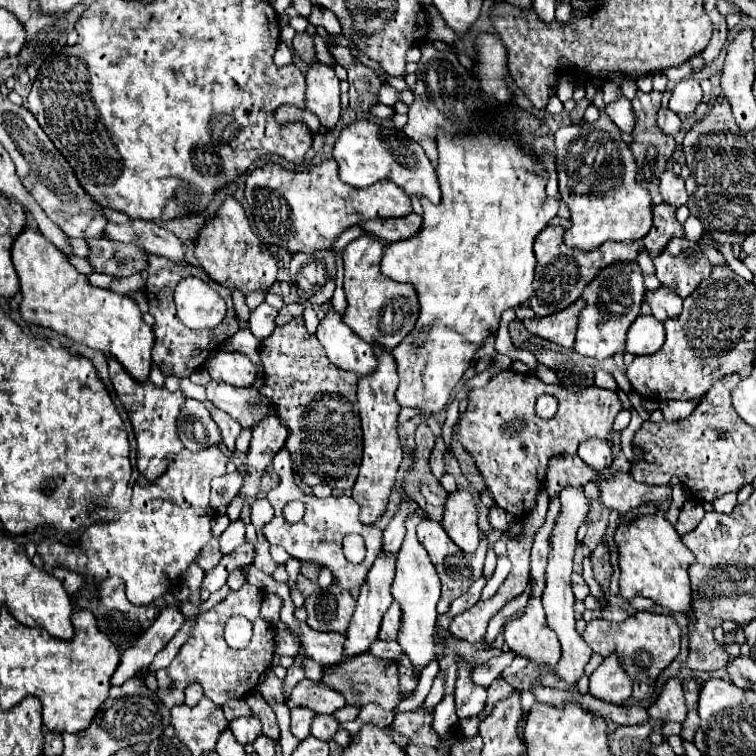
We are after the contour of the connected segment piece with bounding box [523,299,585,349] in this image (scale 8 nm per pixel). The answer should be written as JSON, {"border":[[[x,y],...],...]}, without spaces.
{"border":[[[577,299],[573,305],[567,309],[547,315],[547,317],[537,317],[537,319],[525,319],[523,325],[525,329],[541,339],[547,339],[563,349],[573,349],[575,341],[575,331],[577,331],[577,317],[579,311],[585,307],[583,299]]]}

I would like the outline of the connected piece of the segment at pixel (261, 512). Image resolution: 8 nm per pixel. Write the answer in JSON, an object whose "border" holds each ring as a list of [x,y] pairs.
{"border":[[[255,499],[251,503],[251,523],[257,531],[263,531],[267,521],[273,517],[273,507],[267,499]]]}

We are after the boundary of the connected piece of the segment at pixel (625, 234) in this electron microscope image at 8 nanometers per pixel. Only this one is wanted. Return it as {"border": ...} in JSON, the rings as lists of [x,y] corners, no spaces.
{"border":[[[605,115],[581,127],[569,125],[555,133],[559,193],[571,211],[571,227],[563,241],[579,251],[591,251],[605,241],[637,241],[651,229],[651,197],[637,185],[635,157],[621,139],[619,127]]]}

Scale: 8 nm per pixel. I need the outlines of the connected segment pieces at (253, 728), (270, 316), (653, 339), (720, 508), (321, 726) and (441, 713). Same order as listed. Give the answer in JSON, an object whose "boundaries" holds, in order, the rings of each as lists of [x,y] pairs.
{"boundaries":[[[[251,715],[251,717],[237,717],[237,719],[233,719],[229,723],[229,729],[231,729],[231,733],[235,735],[235,739],[241,745],[247,745],[247,743],[253,743],[261,735],[261,721],[255,715]]],[[[265,301],[251,313],[251,317],[249,317],[249,329],[251,329],[251,333],[253,333],[259,341],[263,341],[265,337],[269,337],[269,333],[273,333],[277,313],[279,313],[279,311],[277,311],[275,307],[267,305]]],[[[639,315],[629,327],[625,351],[633,355],[651,355],[657,353],[663,343],[665,343],[663,323],[657,321],[653,315]]],[[[728,493],[718,497],[718,500],[715,500],[712,505],[714,510],[717,510],[720,513],[726,512],[726,514],[729,514],[737,505],[737,495],[735,493]]],[[[315,715],[313,723],[311,723],[311,735],[321,741],[331,741],[333,735],[337,733],[337,729],[339,729],[339,725],[333,719],[333,715]]],[[[447,695],[433,711],[433,731],[437,737],[447,737],[453,735],[457,727],[459,727],[459,719],[455,715],[455,701],[453,695]]]]}

